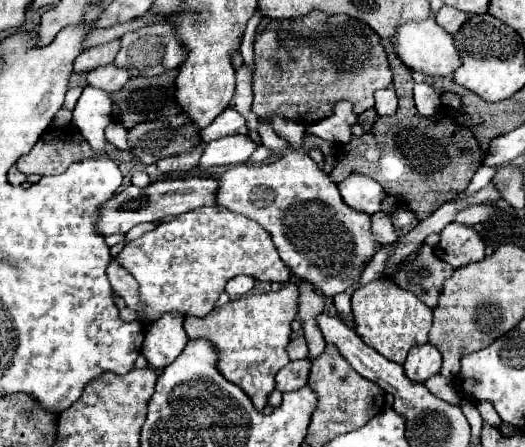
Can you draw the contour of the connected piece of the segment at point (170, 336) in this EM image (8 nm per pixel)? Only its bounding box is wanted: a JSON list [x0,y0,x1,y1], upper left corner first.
[143,312,187,370]

